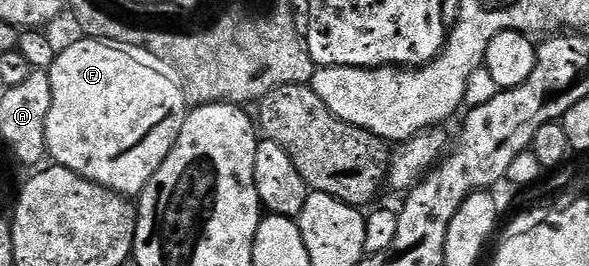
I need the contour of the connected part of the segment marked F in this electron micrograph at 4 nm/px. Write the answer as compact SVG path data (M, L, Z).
M81 36L78 39L78 42L71 43L66 50L64 48L58 49L56 60L49 65L51 112L47 112L47 148L45 149L45 153L56 165L67 168L71 172L75 172L79 176L83 176L103 188L114 190L116 194L140 196L147 188L151 176L155 176L155 172L159 172L163 160L167 160L171 148L179 140L179 132L183 128L187 113L185 94L181 90L181 85L170 77L164 69L158 68L156 65L153 65L153 67L148 66L145 62L140 62L133 55L136 53L130 52L128 49L122 48L112 42L100 42L98 38Z

